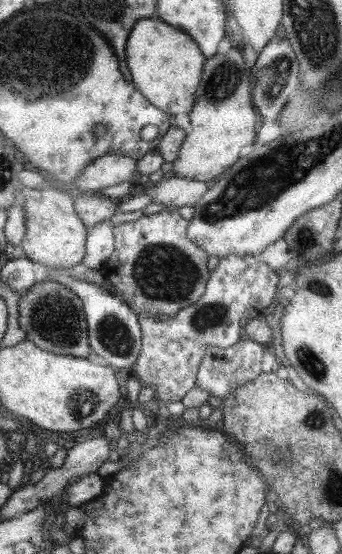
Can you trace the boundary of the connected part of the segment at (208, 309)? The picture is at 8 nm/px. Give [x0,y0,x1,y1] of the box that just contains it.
[132,255,278,404]

